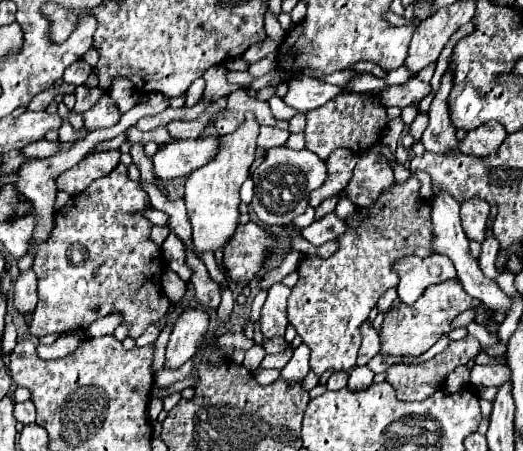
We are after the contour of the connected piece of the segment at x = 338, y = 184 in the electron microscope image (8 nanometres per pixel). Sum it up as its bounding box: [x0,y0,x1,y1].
[308,148,356,208]

